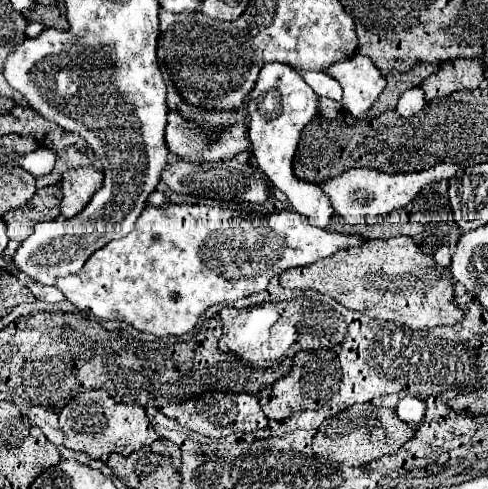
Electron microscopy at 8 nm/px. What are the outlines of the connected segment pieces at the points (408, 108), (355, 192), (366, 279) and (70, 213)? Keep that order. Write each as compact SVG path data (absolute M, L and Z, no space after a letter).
M410 88L410 92L404 92L398 100L398 114L408 118L414 116L416 112L420 112L424 108L424 92L420 88Z
M438 164L434 168L414 172L414 174L384 174L378 170L368 170L368 168L350 168L342 172L340 176L334 176L330 180L320 182L320 190L330 198L332 208L338 216L380 216L388 214L396 208L406 206L424 184L432 184L438 180L448 180L456 174L458 166L454 164Z
M410 236L370 240L360 248L342 250L306 268L286 270L280 276L280 286L318 290L346 308L360 310L372 318L400 322L416 330L452 326L464 316L462 308L454 304L450 270L438 266L432 256L422 254Z
M80 166L62 174L62 208L60 214L64 218L74 218L86 204L90 196L102 188L102 172L96 166Z

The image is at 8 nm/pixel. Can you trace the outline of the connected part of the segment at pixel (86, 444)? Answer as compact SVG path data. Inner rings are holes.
M88 390L74 396L74 400L70 400L60 412L60 428L64 432L66 448L82 450L92 458L106 458L110 452L120 452L126 456L158 438L142 406L114 402L106 390Z

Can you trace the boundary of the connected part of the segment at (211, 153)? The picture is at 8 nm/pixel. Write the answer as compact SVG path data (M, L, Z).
M170 112L164 138L172 154L190 162L226 160L234 158L242 150L250 152L250 142L244 122L230 126L222 136L210 140L208 134L202 134L196 124L186 122L178 112Z

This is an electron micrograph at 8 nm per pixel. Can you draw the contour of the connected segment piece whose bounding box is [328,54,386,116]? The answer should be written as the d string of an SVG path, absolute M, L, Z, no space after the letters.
M359 54L350 58L348 62L330 66L328 74L342 84L342 106L352 116L366 114L386 86L384 76L378 72L372 60Z

